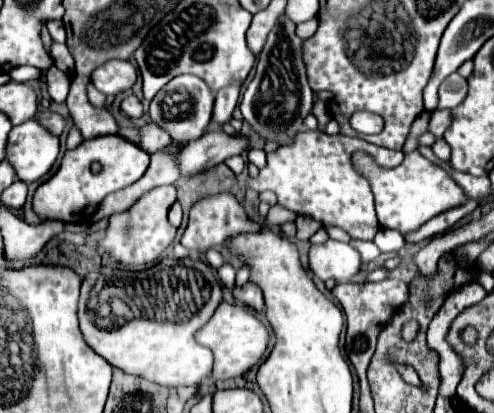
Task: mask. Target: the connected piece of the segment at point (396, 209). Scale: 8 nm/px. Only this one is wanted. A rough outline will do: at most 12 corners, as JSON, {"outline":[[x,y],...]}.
{"outline":[[418,151],[394,169],[356,153],[380,225],[402,235],[464,201]]}

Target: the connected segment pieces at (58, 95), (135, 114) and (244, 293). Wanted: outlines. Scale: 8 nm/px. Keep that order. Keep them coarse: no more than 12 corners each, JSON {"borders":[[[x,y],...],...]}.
{"borders":[[[56,67],[48,69],[48,93],[64,102],[70,79]],[[136,95],[122,101],[122,111],[138,119],[142,117],[142,103]],[[256,283],[234,287],[234,297],[256,311],[264,309],[264,297]]]}

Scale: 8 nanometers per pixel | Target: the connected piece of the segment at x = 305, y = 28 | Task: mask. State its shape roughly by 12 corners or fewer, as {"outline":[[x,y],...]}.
{"outline":[[318,19],[304,21],[296,35],[310,39],[318,29]]}

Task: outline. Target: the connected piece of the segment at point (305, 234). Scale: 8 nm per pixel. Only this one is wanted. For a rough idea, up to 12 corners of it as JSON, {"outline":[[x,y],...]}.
{"outline":[[296,217],[296,239],[310,239],[320,223]]}

